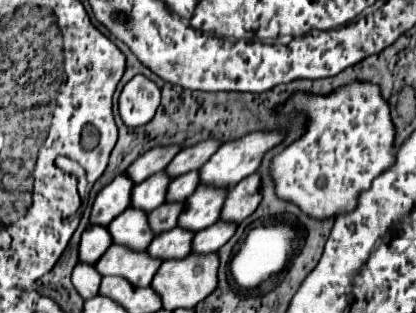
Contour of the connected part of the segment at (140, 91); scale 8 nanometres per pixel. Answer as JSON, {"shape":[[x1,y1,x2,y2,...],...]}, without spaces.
{"shape":[[134,76,118,98,118,112,126,126,138,128,148,124,160,106,160,88,146,76]]}

